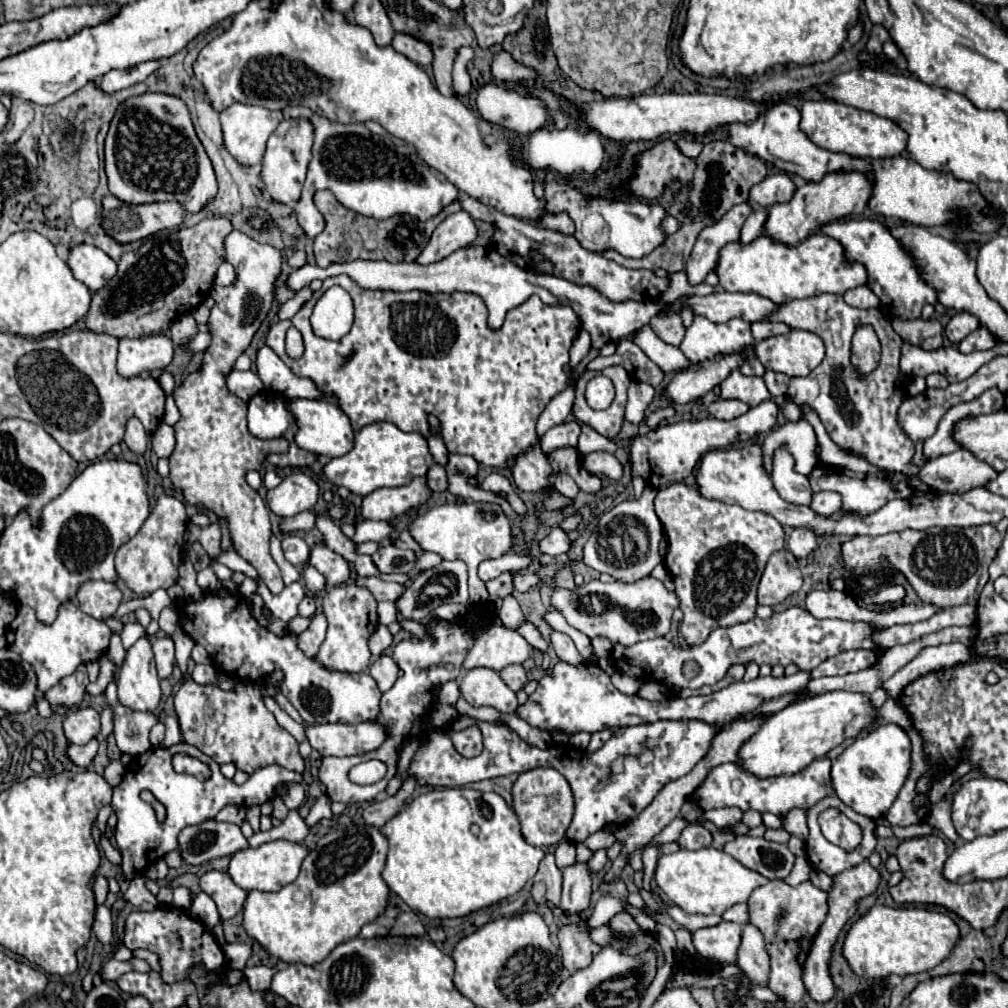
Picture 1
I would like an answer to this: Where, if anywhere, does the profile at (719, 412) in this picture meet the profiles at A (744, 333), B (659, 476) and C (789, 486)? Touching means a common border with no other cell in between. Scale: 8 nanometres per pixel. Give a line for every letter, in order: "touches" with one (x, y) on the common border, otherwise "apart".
A: apart
B: touches (729, 419)
C: apart

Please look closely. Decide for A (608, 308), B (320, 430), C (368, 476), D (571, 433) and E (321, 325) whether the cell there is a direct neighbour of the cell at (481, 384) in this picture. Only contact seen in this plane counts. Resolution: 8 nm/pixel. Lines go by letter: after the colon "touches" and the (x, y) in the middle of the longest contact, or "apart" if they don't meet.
A: touches (462, 291)
B: touches (347, 415)
C: touches (392, 424)
D: touches (541, 447)
E: touches (315, 305)

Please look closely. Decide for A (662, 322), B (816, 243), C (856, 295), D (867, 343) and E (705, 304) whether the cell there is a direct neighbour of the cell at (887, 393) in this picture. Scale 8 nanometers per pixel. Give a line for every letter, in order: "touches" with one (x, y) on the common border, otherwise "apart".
A: apart
B: touches (810, 297)
C: touches (858, 307)
D: touches (851, 349)
E: touches (769, 313)

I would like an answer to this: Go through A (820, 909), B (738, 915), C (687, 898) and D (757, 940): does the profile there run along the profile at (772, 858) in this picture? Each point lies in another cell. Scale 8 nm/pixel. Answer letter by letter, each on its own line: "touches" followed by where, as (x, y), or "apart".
A: touches (776, 878)
B: apart
C: touches (745, 865)
D: apart

